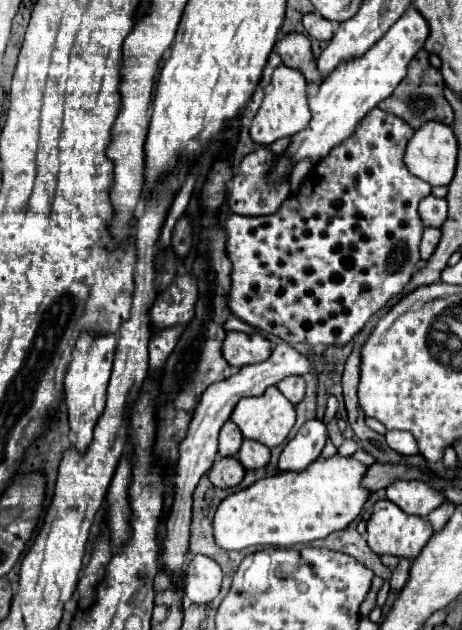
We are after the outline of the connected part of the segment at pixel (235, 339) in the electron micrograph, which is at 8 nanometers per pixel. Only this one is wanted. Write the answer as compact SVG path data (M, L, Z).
M228 332L222 344L222 354L230 366L242 368L248 364L264 362L272 354L272 342L258 332Z

